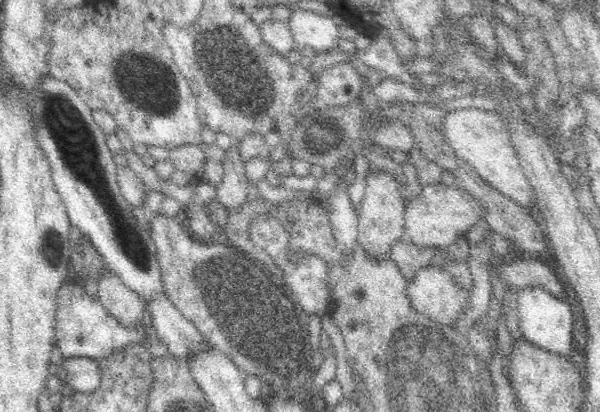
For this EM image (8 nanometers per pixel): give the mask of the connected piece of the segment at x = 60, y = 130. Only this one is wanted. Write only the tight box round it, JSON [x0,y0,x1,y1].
[26,74,206,362]

